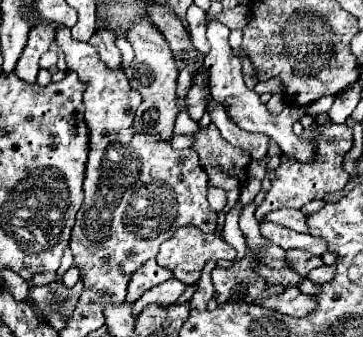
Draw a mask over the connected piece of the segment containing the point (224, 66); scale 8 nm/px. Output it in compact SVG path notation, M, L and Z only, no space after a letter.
M209 22L207 24L207 38L211 44L211 52L205 56L205 68L209 72L209 86L211 86L211 98L215 102L219 102L221 106L225 106L227 116L241 128L247 132L261 132L267 134L271 140L275 140L281 150L287 150L283 154L291 154L293 158L299 158L301 162L311 160L313 158L313 148L309 142L299 140L299 136L293 134L291 124L295 120L299 120L305 114L305 108L295 108L295 106L287 106L283 112L272 115L268 112L266 105L259 100L259 94L249 90L245 82L243 82L243 74L241 74L241 62L237 56L231 54L231 46L229 46L229 28L219 24L219 22Z

